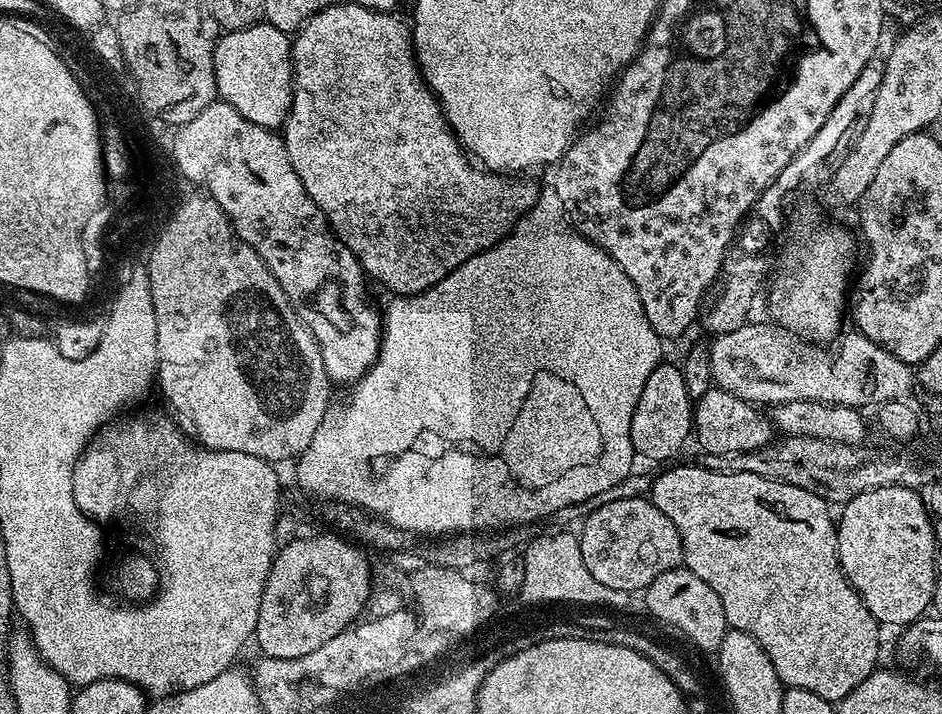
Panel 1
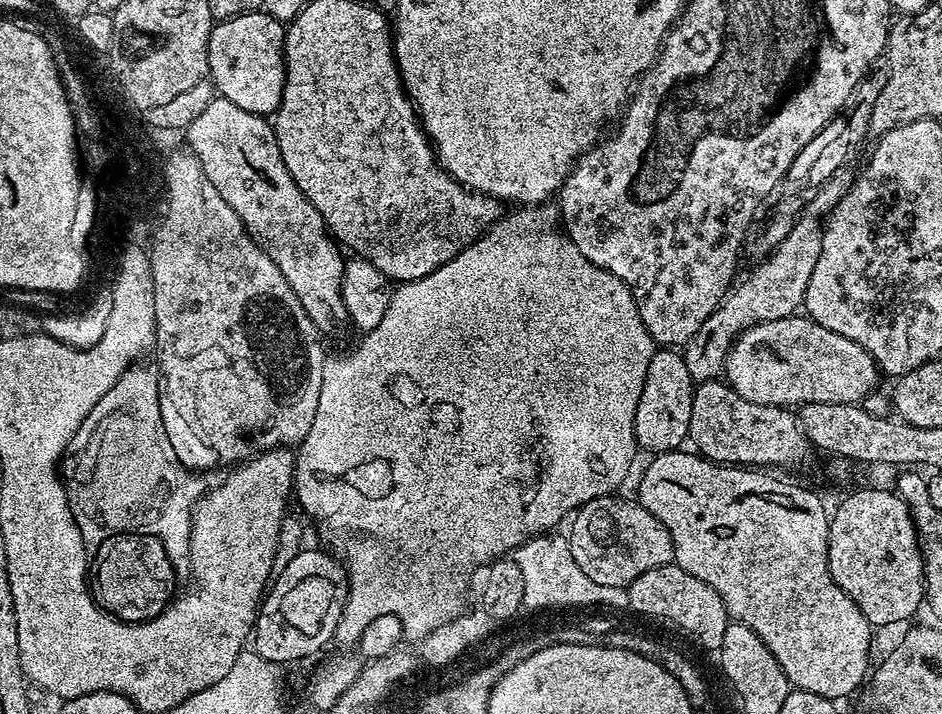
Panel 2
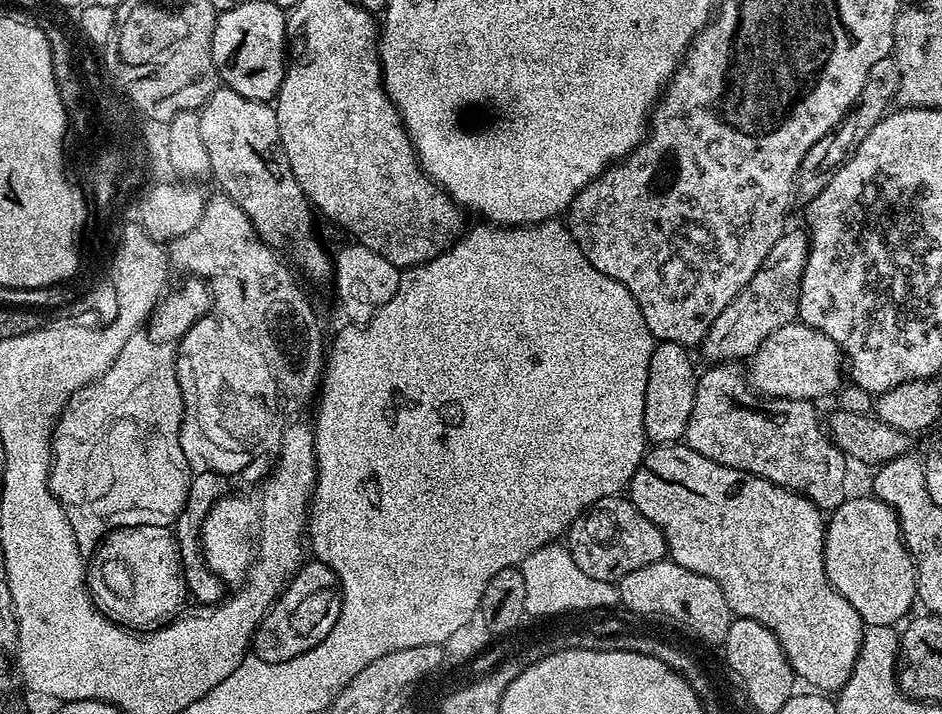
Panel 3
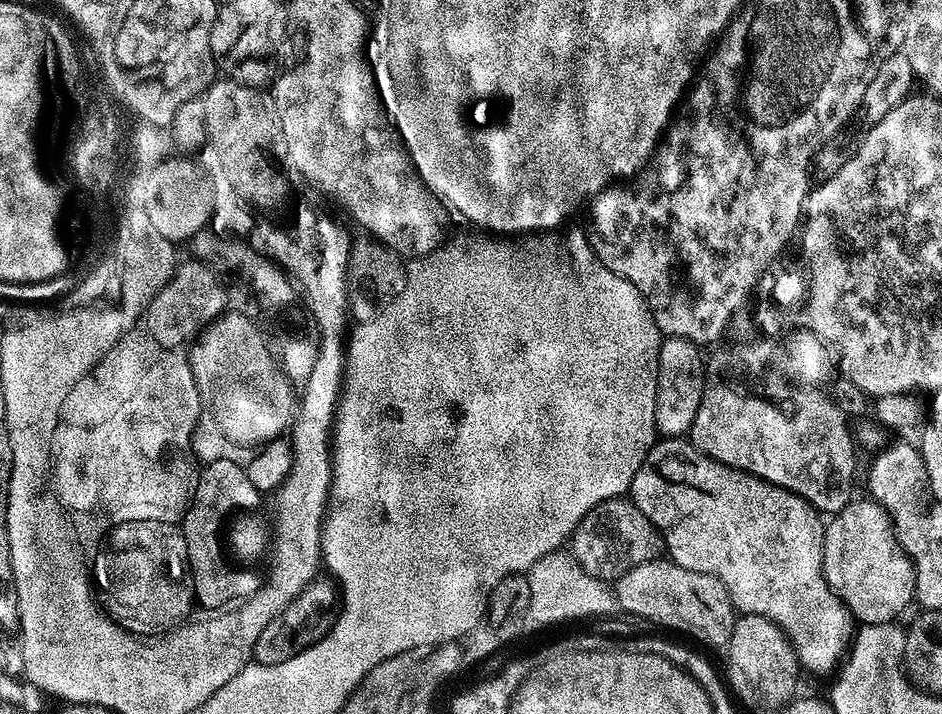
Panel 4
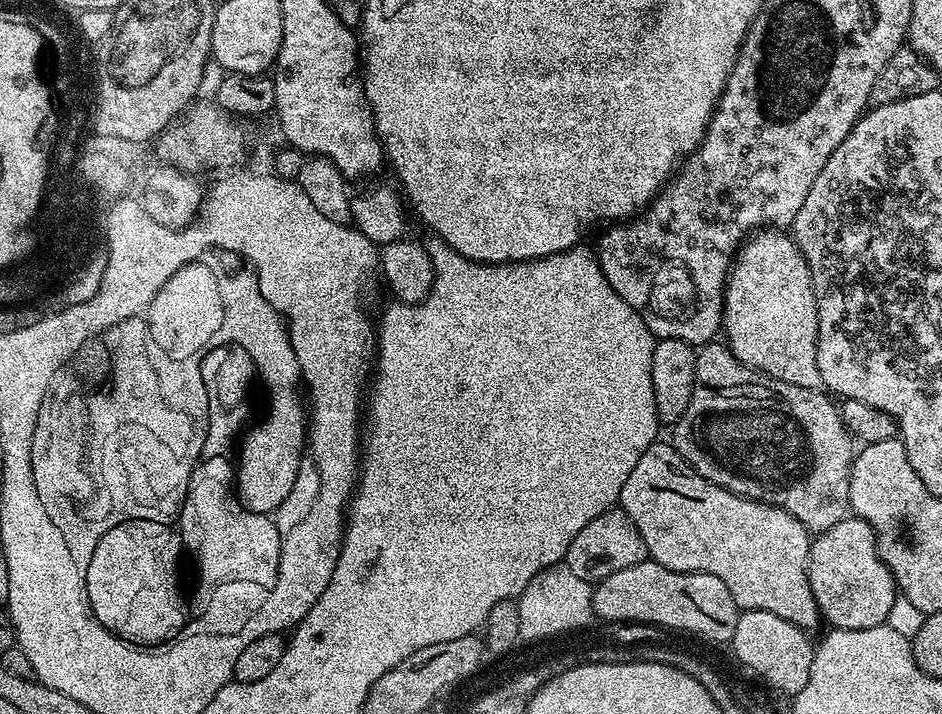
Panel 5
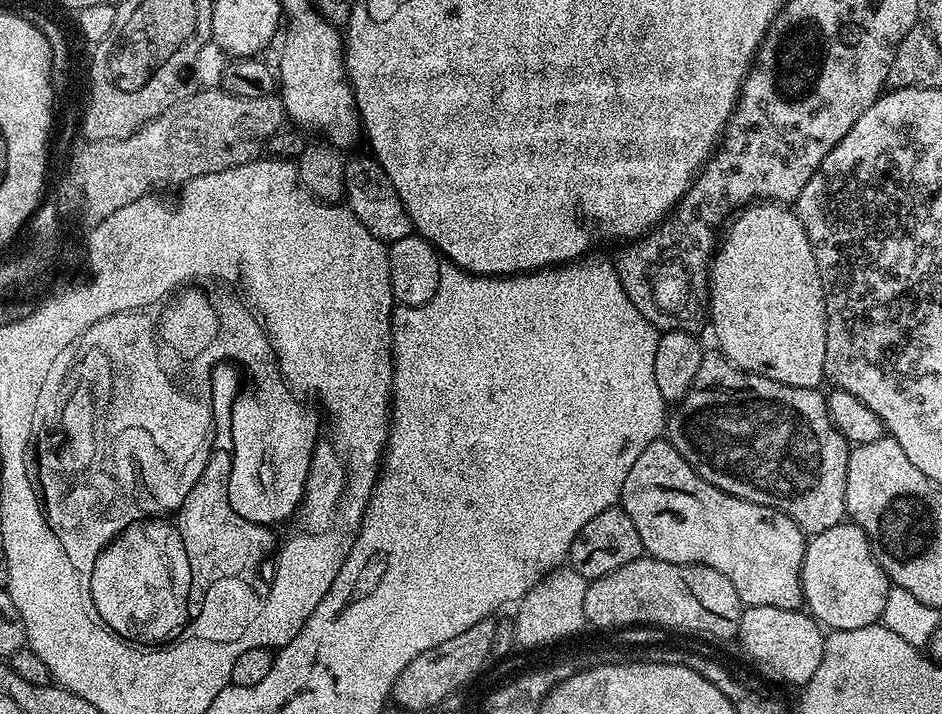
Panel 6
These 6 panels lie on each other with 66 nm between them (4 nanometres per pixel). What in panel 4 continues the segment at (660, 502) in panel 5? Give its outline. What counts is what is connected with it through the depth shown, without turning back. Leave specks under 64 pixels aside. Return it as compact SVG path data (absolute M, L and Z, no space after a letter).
M680 438L657 439L656 443L653 444L650 451L646 454L642 466L638 466L638 474L634 474L630 489L630 502L648 519L649 524L658 533L659 539L660 536L664 539L664 548L668 551L665 552L667 559L677 564L680 568L685 568L691 572L710 574L714 578L718 578L718 582L722 582L722 586L726 586L737 613L745 616L770 618L770 622L777 624L788 635L789 640L792 642L792 648L796 651L796 656L800 660L801 669L805 673L832 671L832 673L835 673L838 665L845 659L846 653L849 651L854 639L854 617L843 604L833 599L828 585L824 582L822 532L819 527L816 529L815 518L817 519L817 517L813 515L809 505L805 504L803 499L800 499L797 495L789 494L783 487L766 484L755 476L733 470L715 459L707 460L707 455L701 454L691 443L685 442L683 444L684 442Z

